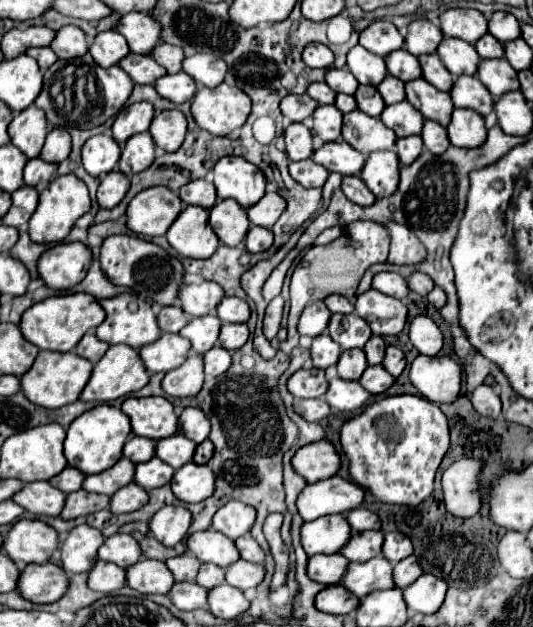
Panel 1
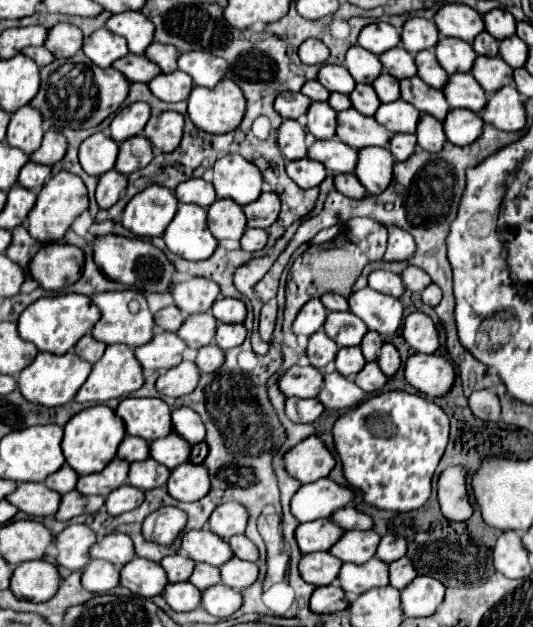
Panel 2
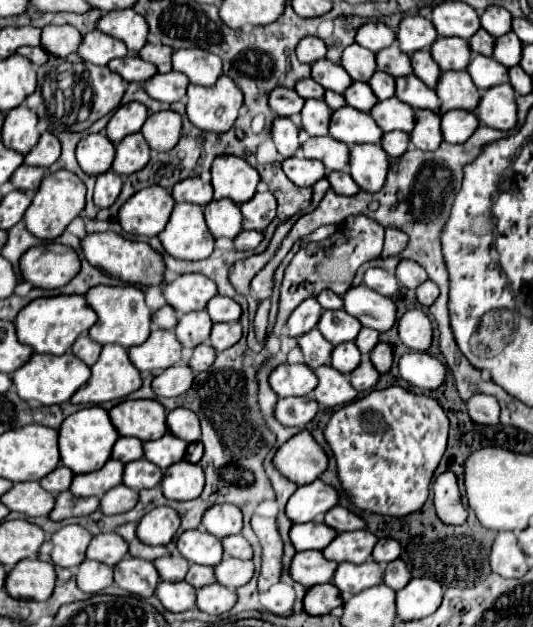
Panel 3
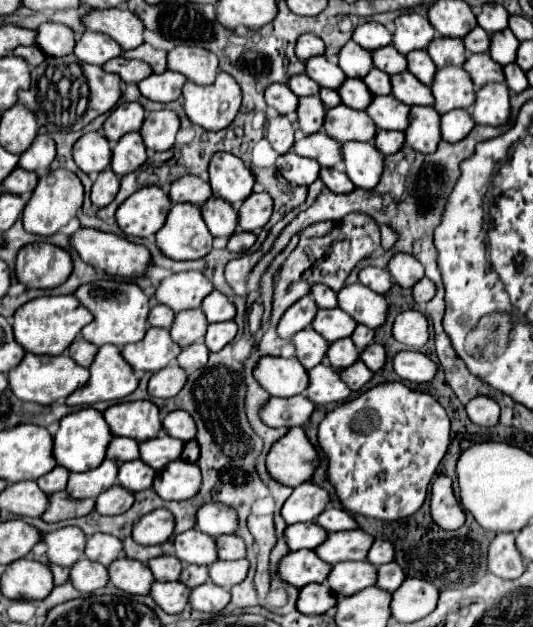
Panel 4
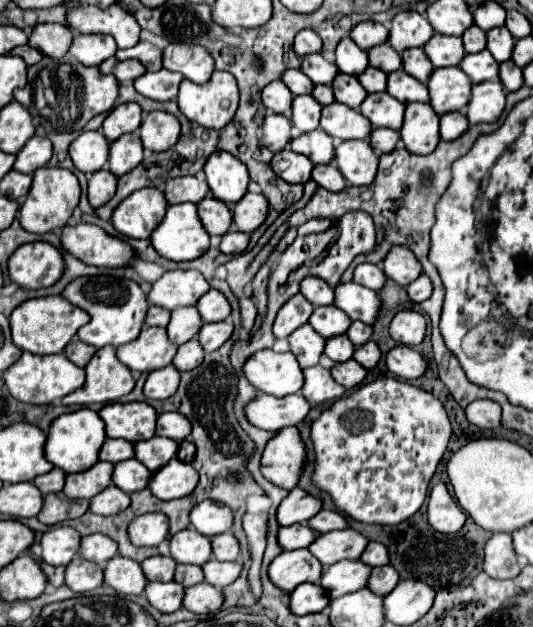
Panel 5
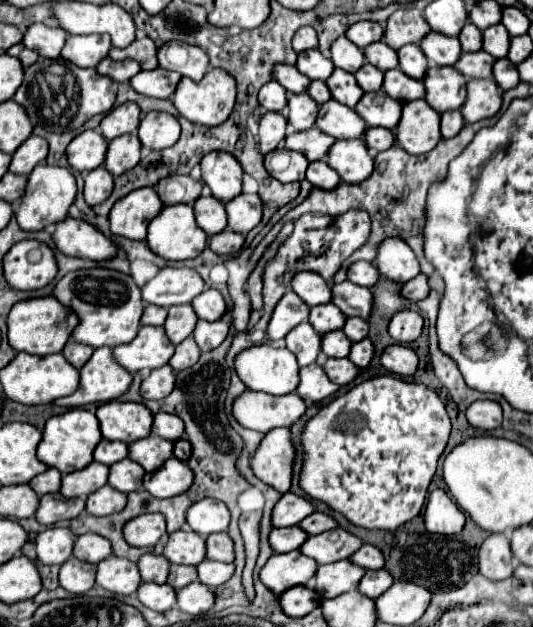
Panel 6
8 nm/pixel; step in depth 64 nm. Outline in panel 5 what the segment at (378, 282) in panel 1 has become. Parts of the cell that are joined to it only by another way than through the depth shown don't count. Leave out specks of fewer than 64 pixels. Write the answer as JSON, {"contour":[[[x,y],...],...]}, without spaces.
{"contour":[[[360,264],[356,270],[354,270],[354,282],[374,290],[374,292],[380,292],[382,286],[386,284],[386,274],[380,266],[374,266],[374,264]]]}

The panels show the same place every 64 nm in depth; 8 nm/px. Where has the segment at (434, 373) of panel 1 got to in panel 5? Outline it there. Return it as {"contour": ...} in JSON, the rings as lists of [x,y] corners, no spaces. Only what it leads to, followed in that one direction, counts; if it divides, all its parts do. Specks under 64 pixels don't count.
{"contour":[[[410,346],[392,348],[386,356],[386,364],[388,364],[390,372],[394,372],[396,376],[400,376],[404,380],[416,380],[416,378],[424,376],[428,370],[424,356],[416,350],[412,350]]]}

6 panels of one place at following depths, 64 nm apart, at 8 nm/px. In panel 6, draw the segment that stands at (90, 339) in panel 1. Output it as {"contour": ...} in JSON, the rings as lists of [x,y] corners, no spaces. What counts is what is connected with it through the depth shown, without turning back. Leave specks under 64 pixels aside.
{"contour":[[[70,340],[70,342],[64,346],[64,350],[62,350],[64,358],[66,358],[74,368],[82,368],[82,366],[88,362],[88,358],[92,356],[92,352],[94,352],[92,346],[86,346],[86,344],[80,344],[80,342],[74,342],[74,340]]]}

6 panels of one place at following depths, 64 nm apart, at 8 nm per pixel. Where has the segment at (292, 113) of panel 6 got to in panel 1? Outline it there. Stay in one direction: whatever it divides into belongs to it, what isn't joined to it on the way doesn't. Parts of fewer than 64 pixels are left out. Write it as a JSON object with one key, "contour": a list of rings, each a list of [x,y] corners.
{"contour":[[[318,106],[314,112],[314,132],[324,142],[334,142],[342,134],[342,112],[336,106]]]}

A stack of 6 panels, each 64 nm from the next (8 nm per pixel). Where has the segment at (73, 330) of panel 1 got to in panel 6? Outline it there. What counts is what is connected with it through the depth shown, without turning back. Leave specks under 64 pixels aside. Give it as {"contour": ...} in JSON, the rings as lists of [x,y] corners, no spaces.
{"contour":[[[44,296],[44,298],[32,298],[32,300],[22,300],[12,306],[8,314],[8,340],[10,346],[18,352],[28,352],[36,356],[48,356],[56,354],[64,348],[68,342],[72,330],[78,326],[78,316],[72,308],[66,308],[60,304],[54,296]]]}

